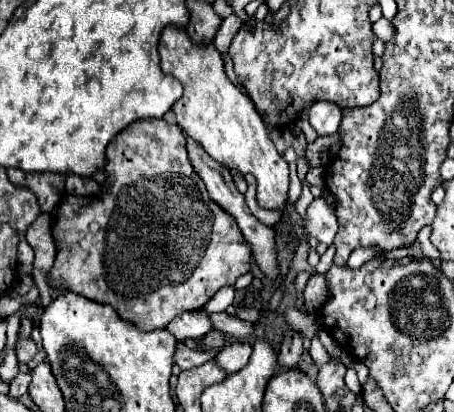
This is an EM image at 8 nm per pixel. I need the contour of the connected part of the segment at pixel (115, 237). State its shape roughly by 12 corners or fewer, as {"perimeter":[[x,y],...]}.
{"perimeter":[[175,124],[53,212],[49,284],[141,330],[249,272]]}

